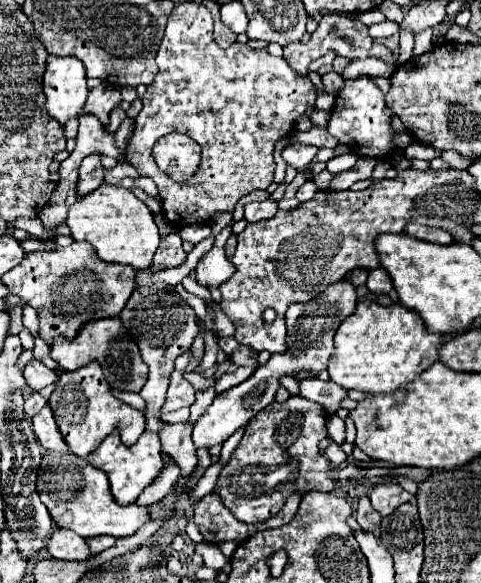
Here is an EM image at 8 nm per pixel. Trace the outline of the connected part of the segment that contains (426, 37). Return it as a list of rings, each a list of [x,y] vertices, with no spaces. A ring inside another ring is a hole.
[[[424,29],[422,33],[416,33],[416,45],[414,55],[422,55],[432,49],[432,29]]]

